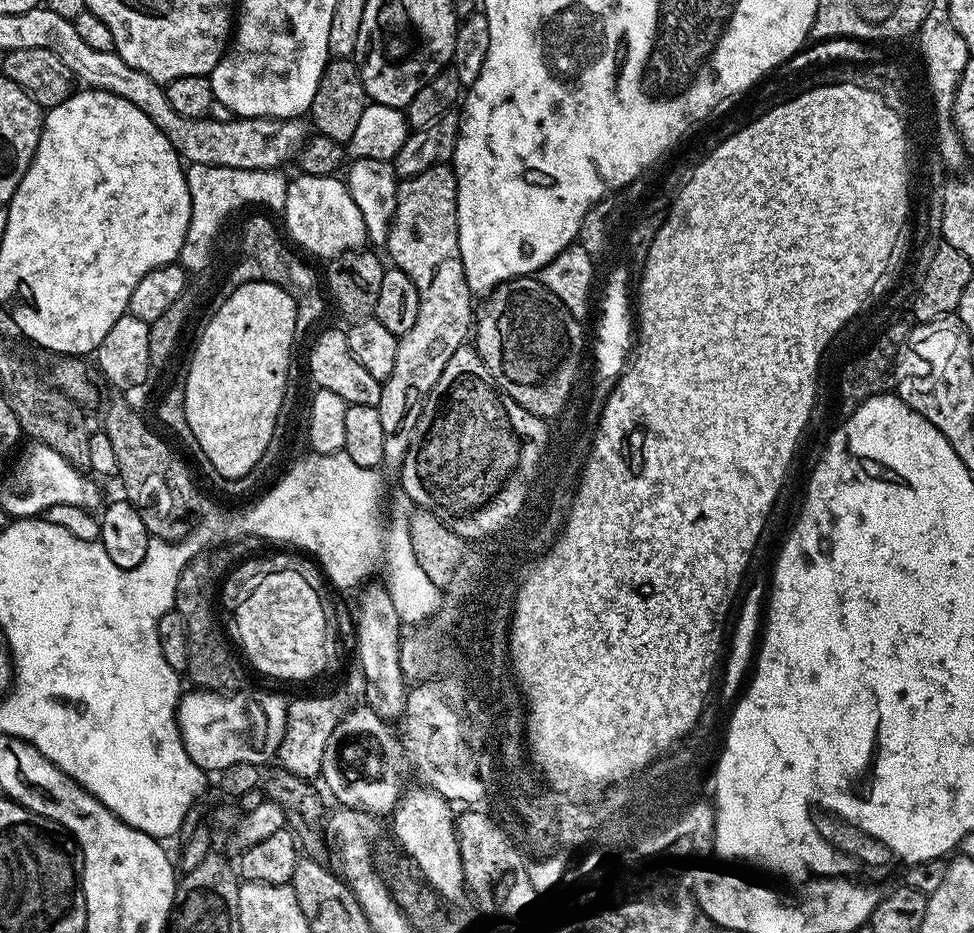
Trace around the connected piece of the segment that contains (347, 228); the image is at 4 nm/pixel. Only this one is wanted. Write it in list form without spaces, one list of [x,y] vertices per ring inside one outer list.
[[[297,175],[289,179],[286,206],[282,213],[283,227],[288,227],[287,235],[292,235],[293,245],[301,244],[316,256],[331,258],[343,252],[354,252],[368,244],[366,222],[362,220],[362,210],[358,210],[354,198],[350,198],[347,183],[339,175],[305,176]]]

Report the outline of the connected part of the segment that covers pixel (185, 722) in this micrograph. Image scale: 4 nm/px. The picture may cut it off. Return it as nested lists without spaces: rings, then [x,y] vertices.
[[[197,688],[191,691],[181,695],[176,708],[176,721],[186,752],[200,769],[218,774],[237,762],[264,766],[279,753],[288,721],[287,699],[270,692],[258,697],[245,690],[231,694]]]

